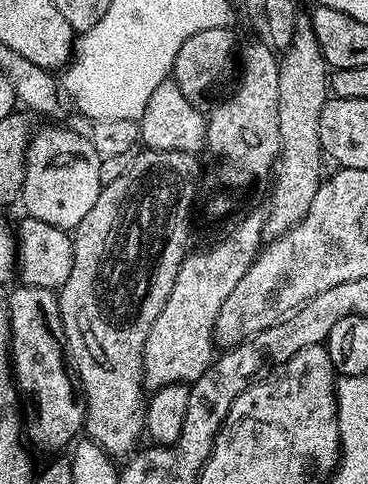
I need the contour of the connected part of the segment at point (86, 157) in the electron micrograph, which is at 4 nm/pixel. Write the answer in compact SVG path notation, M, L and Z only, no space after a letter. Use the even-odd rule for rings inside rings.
M46 128L31 135L25 153L26 173L20 197L21 207L26 207L25 215L40 218L40 222L48 222L48 226L60 228L65 224L67 229L76 230L92 206L96 206L96 198L104 187L100 178L103 159L96 154L93 139L66 128ZM61 204L66 204L66 221L54 216L53 208Z

